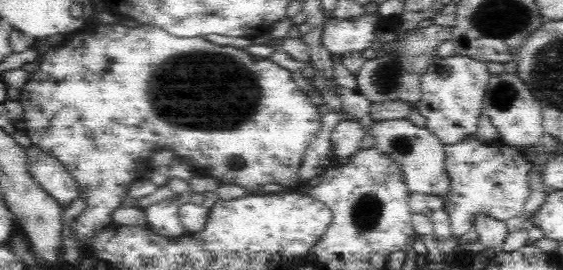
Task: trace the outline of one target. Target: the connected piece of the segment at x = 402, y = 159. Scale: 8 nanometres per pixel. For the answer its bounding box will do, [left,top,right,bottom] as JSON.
[366,119,446,194]

